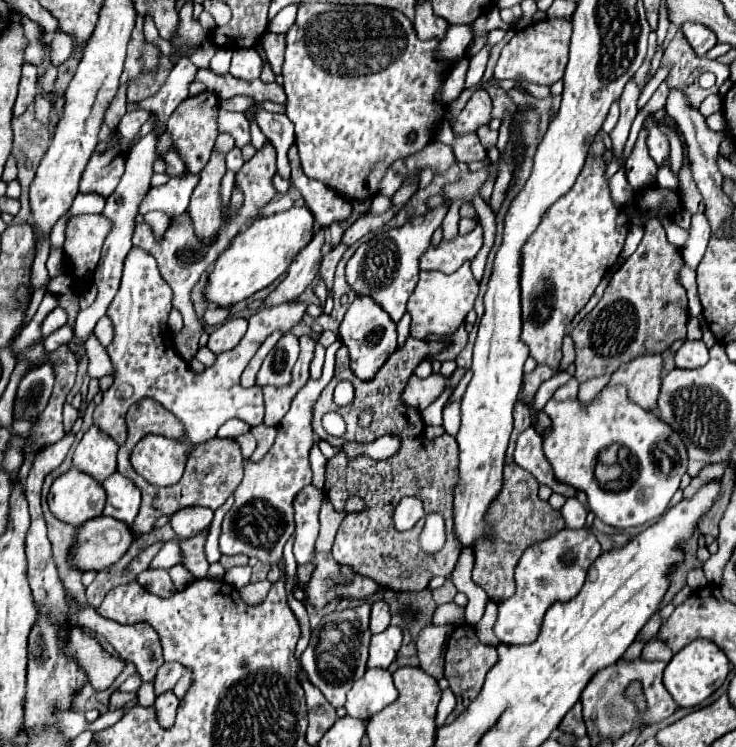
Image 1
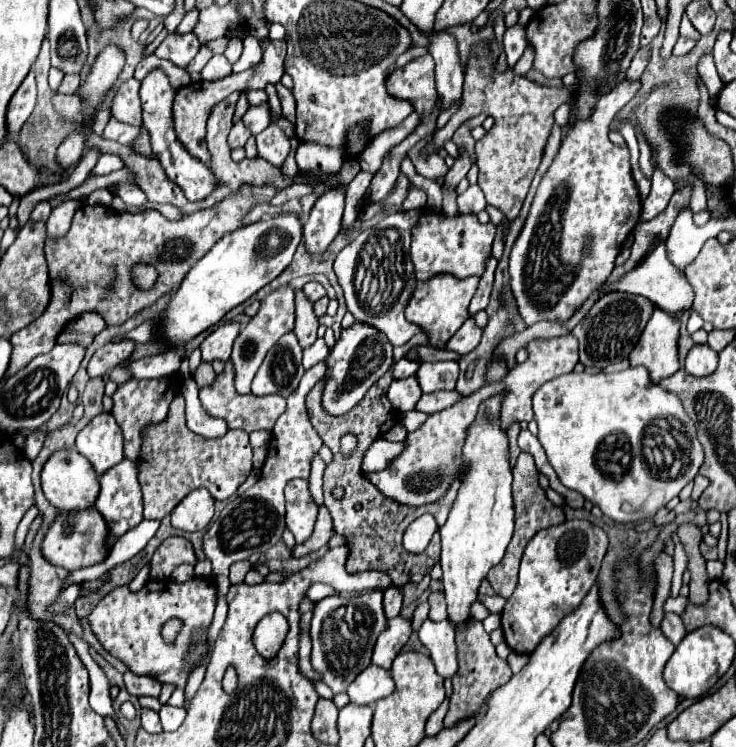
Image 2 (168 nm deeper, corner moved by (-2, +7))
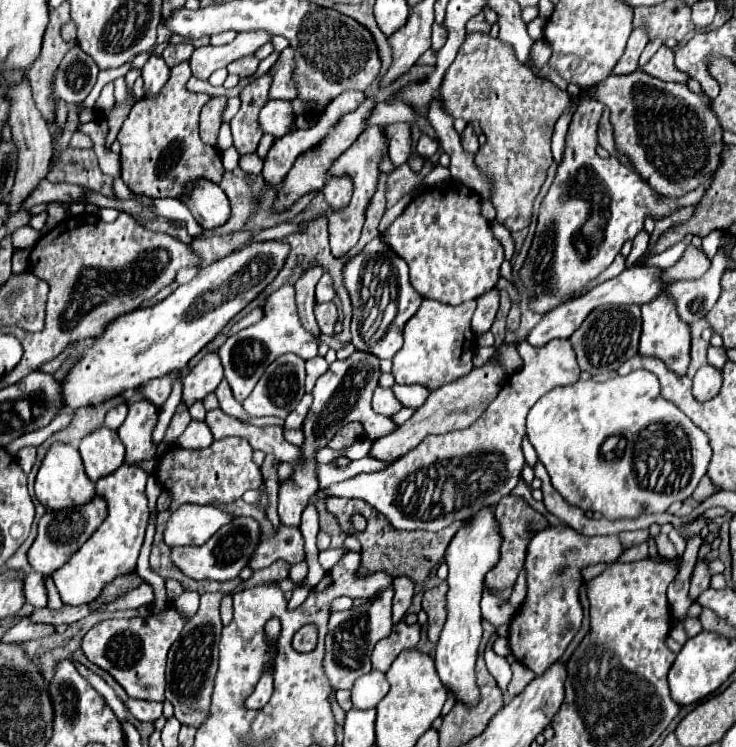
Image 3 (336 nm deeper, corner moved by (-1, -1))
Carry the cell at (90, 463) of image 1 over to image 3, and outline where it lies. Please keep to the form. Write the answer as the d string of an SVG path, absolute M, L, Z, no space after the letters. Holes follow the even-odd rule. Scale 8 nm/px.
M106 426L90 432L80 442L80 456L92 482L118 470L124 462L124 448L118 440L118 432Z

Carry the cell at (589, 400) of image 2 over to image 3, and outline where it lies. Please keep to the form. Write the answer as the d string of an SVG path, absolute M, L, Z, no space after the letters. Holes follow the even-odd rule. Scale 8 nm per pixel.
M634 370L606 382L578 380L570 386L558 386L542 396L528 412L526 434L546 466L554 488L574 506L600 512L608 520L638 518L642 514L660 514L676 500L686 500L700 478L706 474L712 448L708 437L672 402L660 396L658 378L646 370ZM652 424L676 424L680 428L650 428Z

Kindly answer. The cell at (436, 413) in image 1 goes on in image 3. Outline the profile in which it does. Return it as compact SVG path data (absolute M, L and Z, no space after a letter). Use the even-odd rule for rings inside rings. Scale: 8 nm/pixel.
M396 384L392 390L394 390L396 398L408 408L420 408L420 404L426 402L426 398L430 396L430 390L428 388L420 388L420 384L410 384L410 386Z

